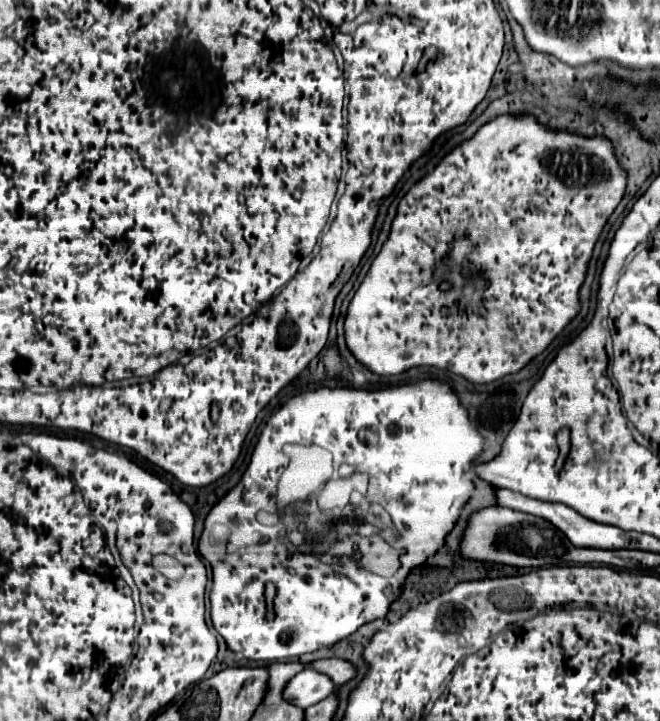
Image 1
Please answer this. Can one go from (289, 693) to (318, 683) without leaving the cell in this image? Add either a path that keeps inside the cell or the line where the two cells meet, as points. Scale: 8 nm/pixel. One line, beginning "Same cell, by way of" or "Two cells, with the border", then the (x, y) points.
Same cell, by way of (303, 691)

